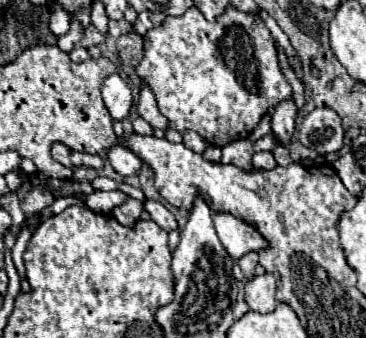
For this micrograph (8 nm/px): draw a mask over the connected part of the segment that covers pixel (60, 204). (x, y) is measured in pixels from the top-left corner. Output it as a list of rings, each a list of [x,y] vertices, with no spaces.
[[[57,198],[49,208],[45,208],[41,214],[39,214],[39,222],[43,222],[45,218],[51,218],[51,216],[55,216],[55,214],[59,214],[59,212],[63,212],[67,206],[71,206],[71,204],[81,204],[83,206],[83,202],[81,200],[77,200],[77,198]]]

